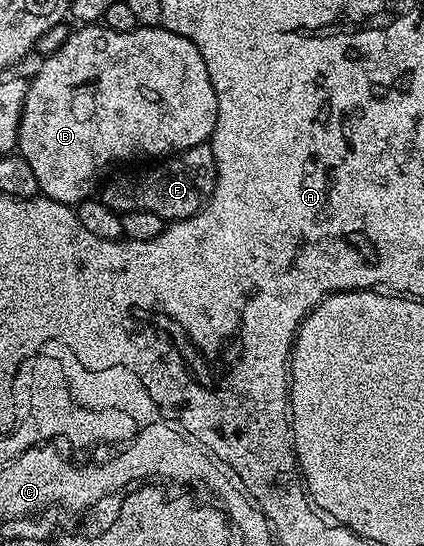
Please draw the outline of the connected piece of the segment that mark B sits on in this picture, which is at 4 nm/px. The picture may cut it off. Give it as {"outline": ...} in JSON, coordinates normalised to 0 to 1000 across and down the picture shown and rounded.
{"outline":[[[212,40],[200,48],[184,48],[184,53],[177,49],[153,81],[130,95],[116,97],[101,110],[108,112],[92,121],[80,148],[73,145],[61,158],[61,178],[57,179],[52,214],[42,233],[38,271],[66,297],[66,304],[75,304],[75,311],[85,319],[92,353],[111,359],[118,366],[182,377],[196,366],[215,364],[233,350],[236,339],[262,321],[259,308],[274,306],[276,300],[297,300],[304,293],[330,291],[333,286],[389,289],[403,282],[432,278],[453,267],[488,262],[509,238],[514,189],[509,187],[509,165],[500,158],[500,143],[491,143],[491,121],[481,121],[481,106],[472,106],[472,92],[462,92],[462,84],[453,84],[453,77],[443,77],[443,70],[434,70],[413,59],[399,59],[392,51],[328,48],[311,53],[309,59],[276,59],[238,42]]]}

